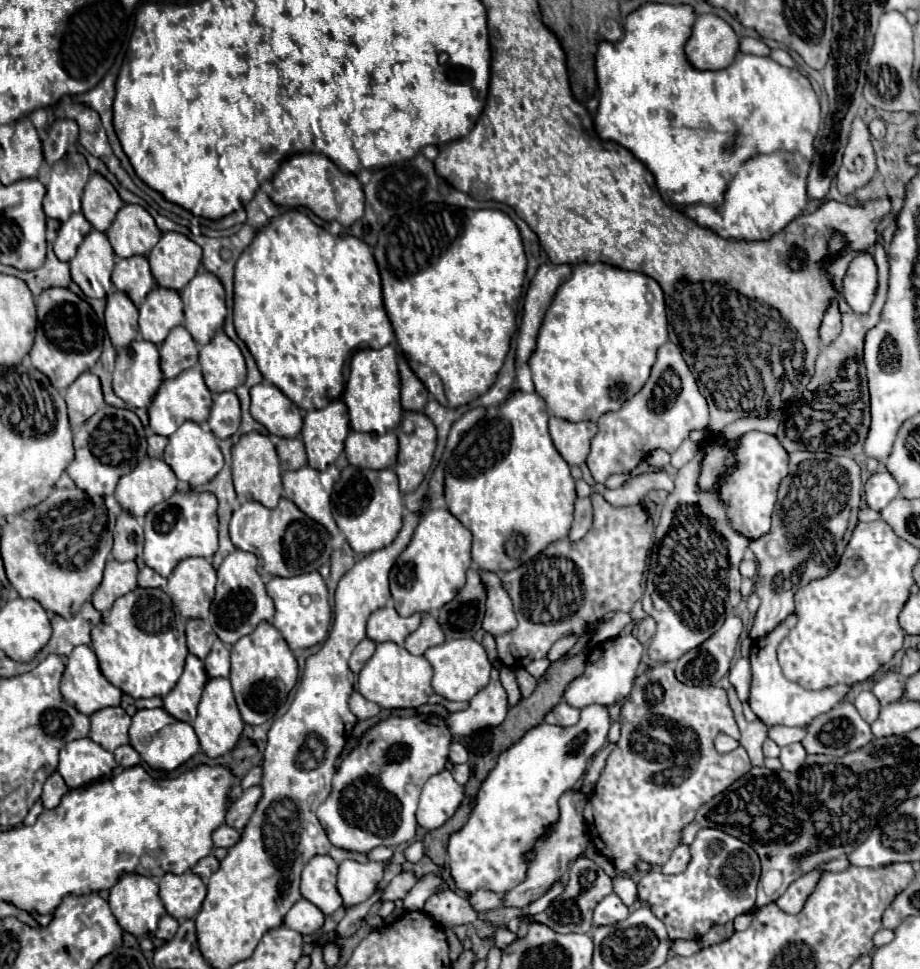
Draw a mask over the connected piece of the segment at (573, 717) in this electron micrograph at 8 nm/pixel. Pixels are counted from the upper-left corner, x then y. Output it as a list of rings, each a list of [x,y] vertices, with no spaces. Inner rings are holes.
[[[561,701],[553,711],[549,711],[545,715],[545,721],[551,723],[551,725],[561,725],[561,727],[567,727],[567,725],[573,725],[579,721],[579,709],[567,705],[565,701]]]

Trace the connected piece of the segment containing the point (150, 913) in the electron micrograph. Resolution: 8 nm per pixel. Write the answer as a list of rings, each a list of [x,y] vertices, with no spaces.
[[[125,873],[109,895],[111,911],[123,931],[135,937],[153,933],[165,907],[159,899],[159,887],[151,877]]]

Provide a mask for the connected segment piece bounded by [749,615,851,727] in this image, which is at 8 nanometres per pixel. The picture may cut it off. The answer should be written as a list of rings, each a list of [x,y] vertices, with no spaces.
[[[789,615],[781,625],[777,625],[771,633],[767,633],[763,639],[757,639],[751,647],[751,671],[753,671],[753,681],[751,681],[751,695],[749,695],[749,705],[753,709],[753,713],[761,719],[761,723],[765,723],[767,727],[775,727],[775,725],[787,725],[787,727],[807,727],[815,717],[827,713],[833,705],[837,705],[839,701],[845,699],[845,695],[849,693],[849,685],[835,685],[829,687],[825,691],[809,691],[805,687],[801,687],[799,683],[793,683],[789,679],[785,679],[779,663],[777,663],[777,645],[781,643],[781,639],[795,627],[797,623],[797,615]]]

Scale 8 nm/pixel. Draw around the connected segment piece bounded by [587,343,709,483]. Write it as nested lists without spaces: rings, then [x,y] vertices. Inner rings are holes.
[[[665,343],[657,351],[657,361],[651,367],[651,375],[643,389],[619,411],[607,413],[597,421],[599,431],[591,441],[587,467],[597,483],[605,483],[605,479],[615,473],[631,473],[653,449],[677,451],[693,429],[703,429],[707,423],[707,401],[699,393],[681,349],[675,343]]]

